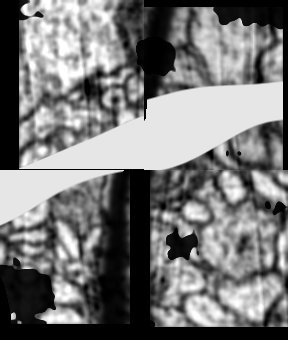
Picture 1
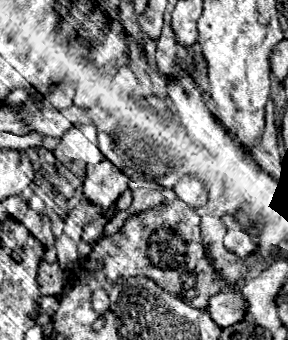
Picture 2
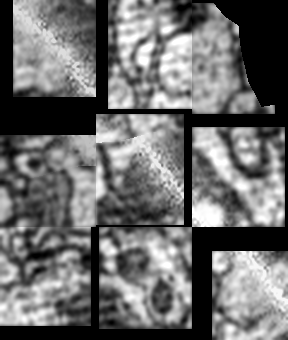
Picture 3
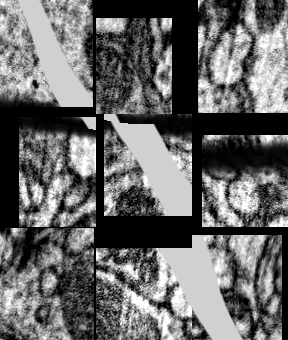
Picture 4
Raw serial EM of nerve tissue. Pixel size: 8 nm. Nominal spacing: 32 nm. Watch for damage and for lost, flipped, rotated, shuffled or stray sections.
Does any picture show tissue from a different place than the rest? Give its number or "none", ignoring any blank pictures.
none

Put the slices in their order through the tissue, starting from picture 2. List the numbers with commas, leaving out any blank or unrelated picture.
2, 4, 1, 3

